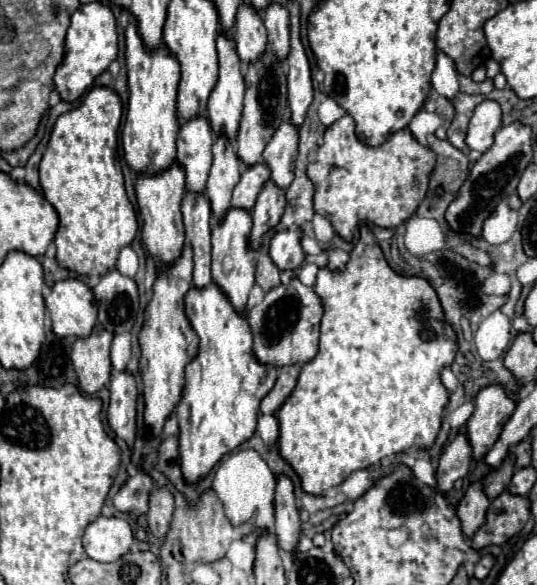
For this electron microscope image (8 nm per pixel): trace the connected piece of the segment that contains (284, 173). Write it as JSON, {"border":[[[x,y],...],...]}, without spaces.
{"border":[[[281,122],[277,132],[273,134],[271,142],[267,144],[263,152],[263,162],[267,162],[271,170],[271,182],[287,190],[293,182],[293,166],[297,158],[297,142],[299,142],[299,130],[289,122]]]}

